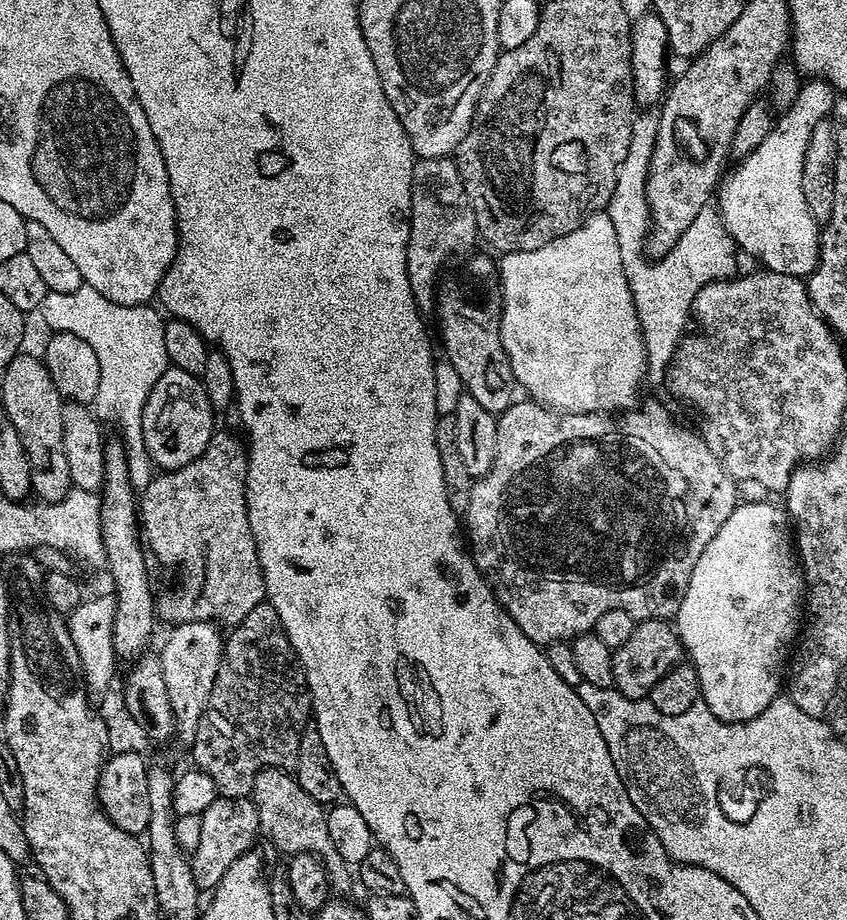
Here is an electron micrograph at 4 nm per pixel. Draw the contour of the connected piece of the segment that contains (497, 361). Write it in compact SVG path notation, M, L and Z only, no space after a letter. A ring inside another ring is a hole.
M474 255L467 257L468 265L457 280L450 281L446 286L444 284L437 291L434 316L440 319L444 356L458 370L465 393L473 396L485 410L499 414L517 399L518 385L500 337L497 261L492 261L491 255Z

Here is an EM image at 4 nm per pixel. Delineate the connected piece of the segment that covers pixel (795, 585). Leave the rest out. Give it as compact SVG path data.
M772 502L763 504L737 503L736 509L722 522L718 534L710 538L706 550L702 550L702 558L698 558L698 566L694 566L694 574L690 574L690 586L686 590L686 598L682 598L682 606L674 618L674 627L687 659L698 674L702 702L720 720L728 724L743 724L744 721L762 714L770 702L781 695L780 679L784 676L784 663L788 660L788 647L797 639L796 631L802 628L802 601L806 596L806 585L802 575L802 565L794 551L794 532L790 527L790 517L783 507L775 508Z

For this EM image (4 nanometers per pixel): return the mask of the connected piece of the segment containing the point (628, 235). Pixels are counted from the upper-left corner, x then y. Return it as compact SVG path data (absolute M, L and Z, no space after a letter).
M648 110L632 121L630 147L618 170L618 182L614 182L614 194L606 209L610 222L614 222L614 234L618 234L618 250L622 250L622 266L626 270L628 285L638 310L644 349L648 355L647 375L663 381L676 351L689 331L688 320L693 319L692 303L707 284L715 280L727 280L737 271L738 245L724 229L724 221L715 207L700 211L698 222L691 224L678 238L678 242L664 256L656 259L646 255L646 241L650 231L646 182L650 174L650 160L654 158L654 144L658 138L660 117Z

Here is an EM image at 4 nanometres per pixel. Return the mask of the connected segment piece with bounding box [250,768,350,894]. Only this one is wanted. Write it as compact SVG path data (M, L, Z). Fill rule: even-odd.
M263 768L254 778L254 786L250 793L252 805L258 810L260 832L280 852L288 852L289 857L297 856L300 852L311 852L319 856L333 889L344 894L348 888L349 865L346 864L335 849L327 830L327 816L325 805L319 804L296 781L291 771L282 768Z

